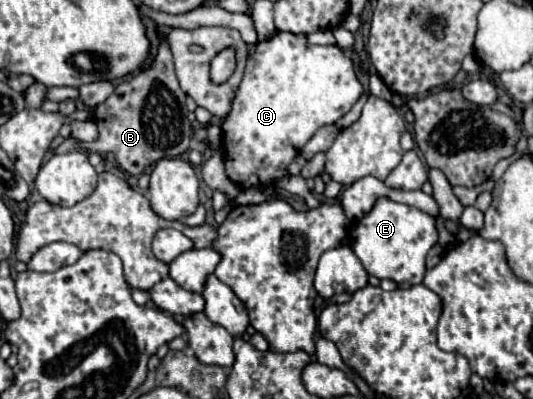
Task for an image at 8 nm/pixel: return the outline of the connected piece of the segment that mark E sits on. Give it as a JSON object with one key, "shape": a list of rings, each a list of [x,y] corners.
{"shape":[[[381,197],[375,201],[373,209],[351,225],[349,229],[349,245],[353,253],[359,257],[361,265],[369,275],[377,279],[391,279],[399,285],[399,289],[407,289],[417,285],[425,277],[425,255],[437,243],[437,227],[435,219],[427,213],[395,203],[389,197]]]}

